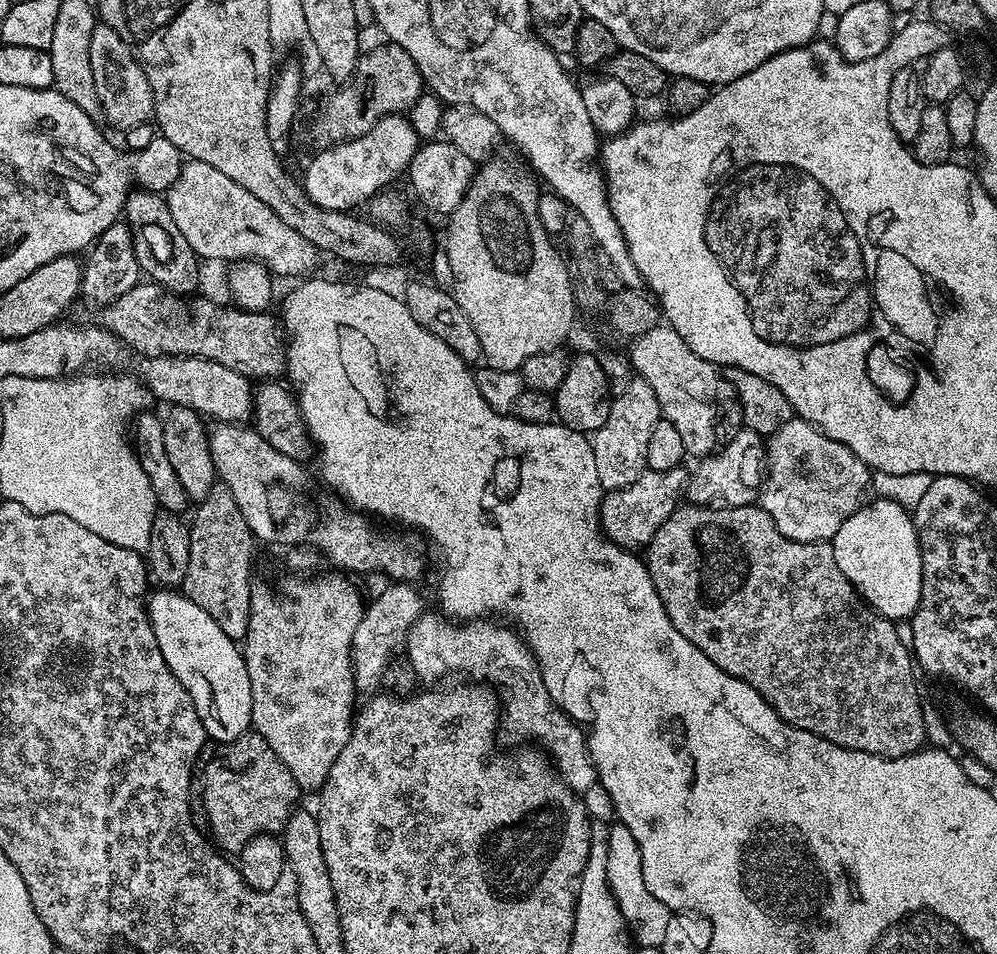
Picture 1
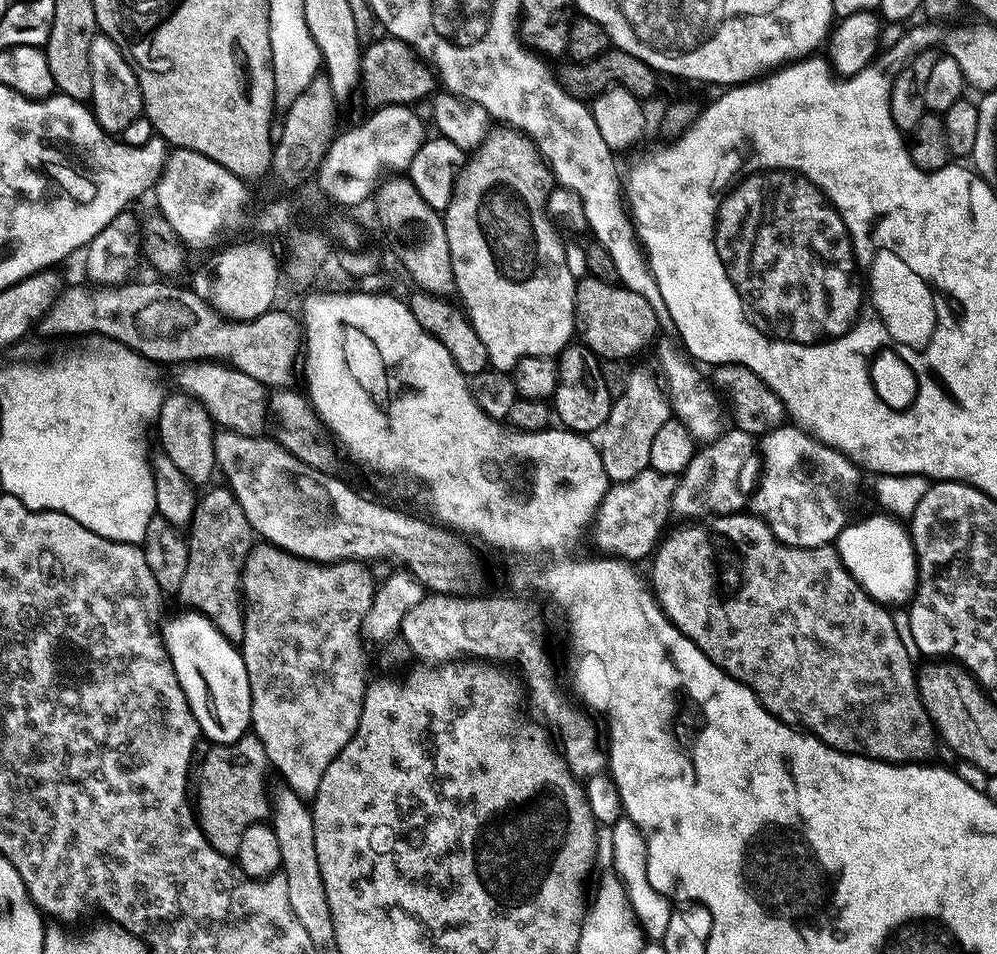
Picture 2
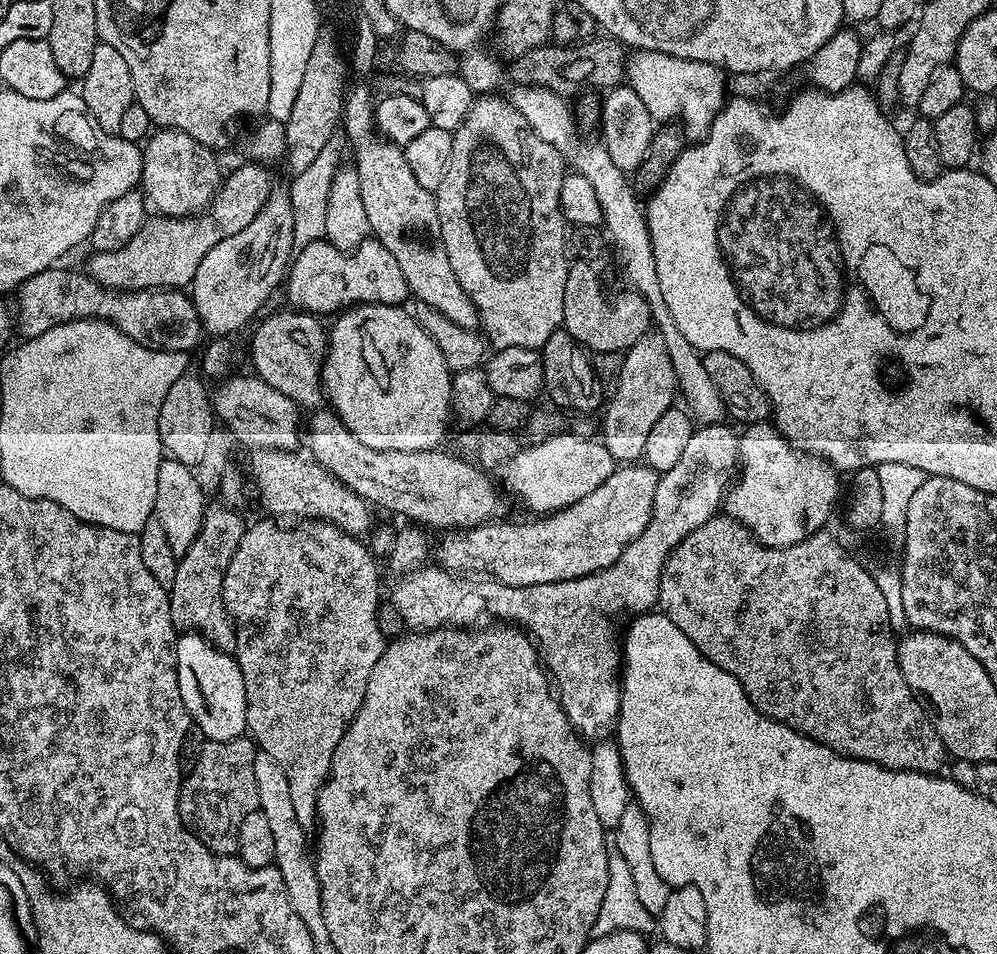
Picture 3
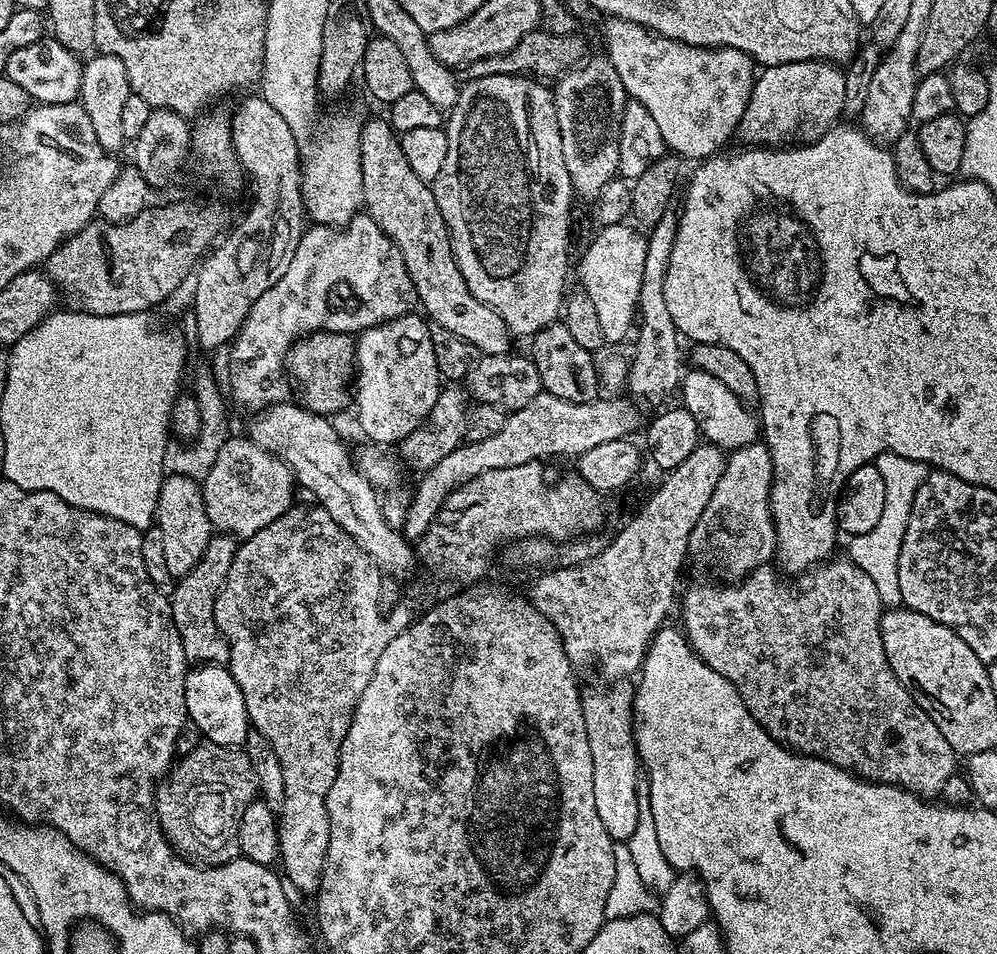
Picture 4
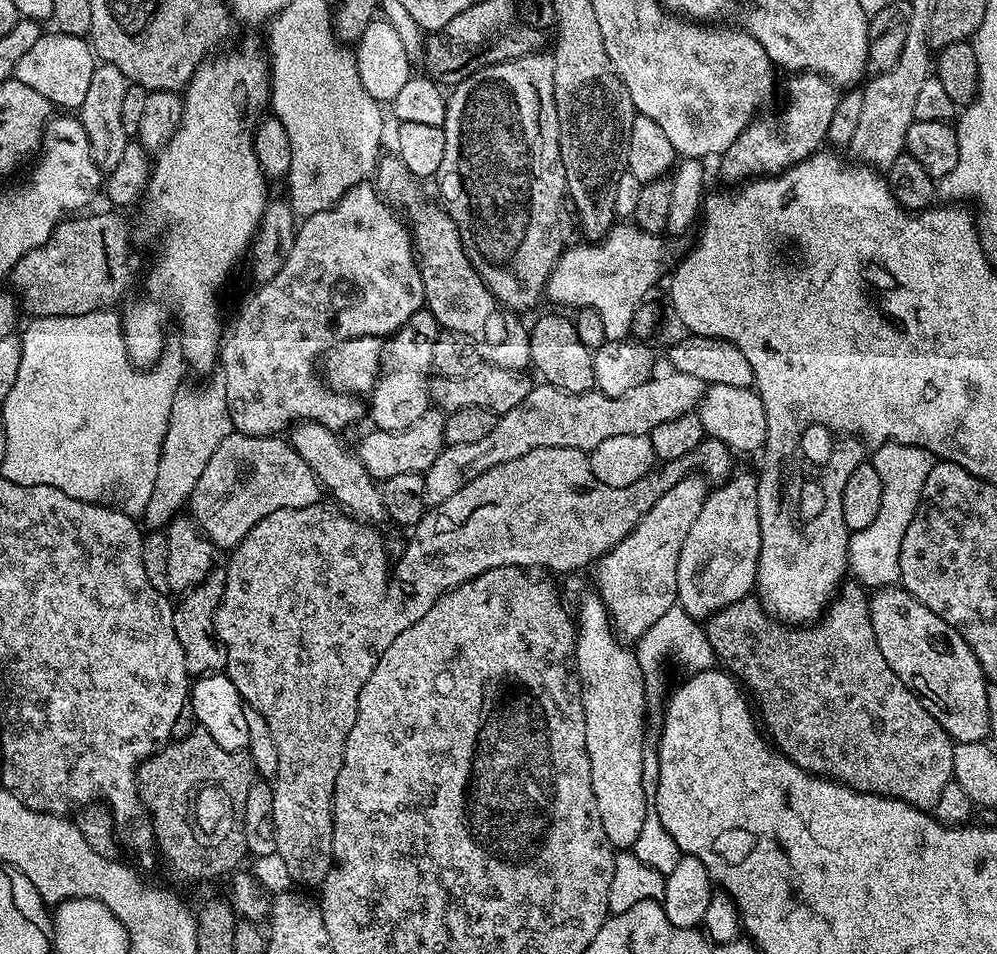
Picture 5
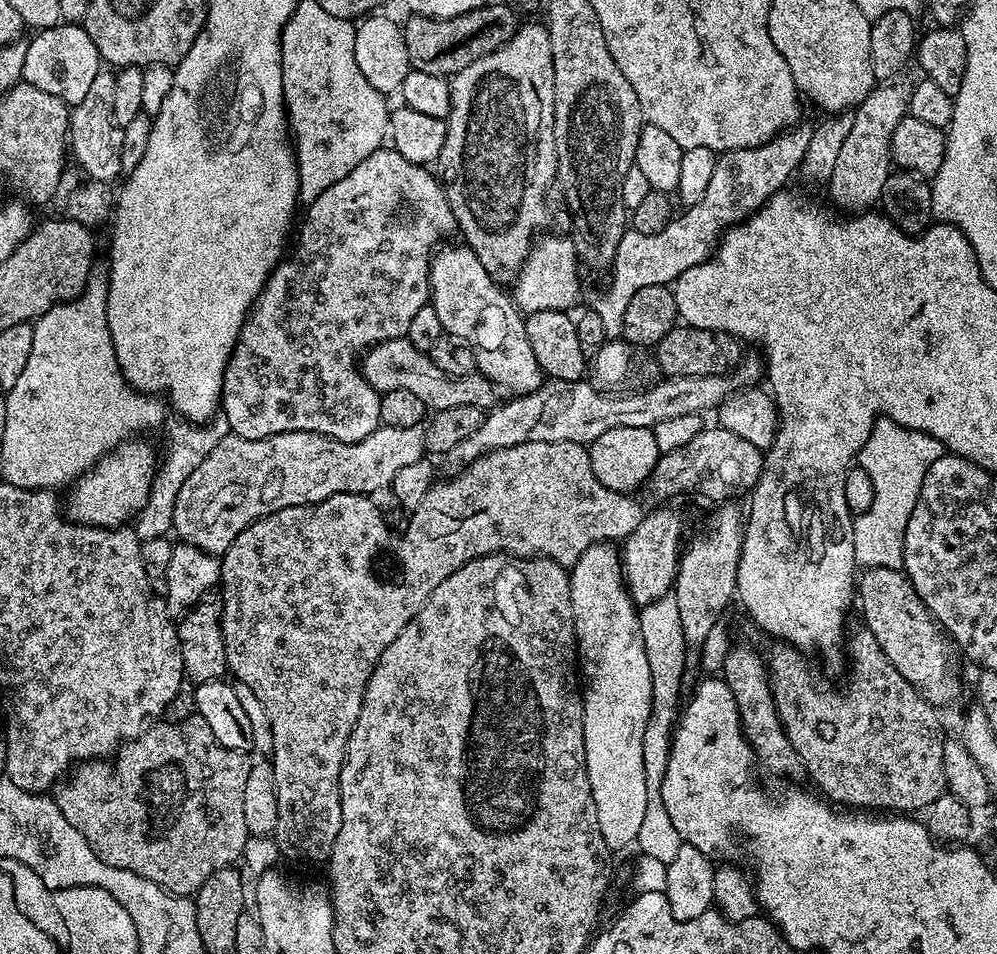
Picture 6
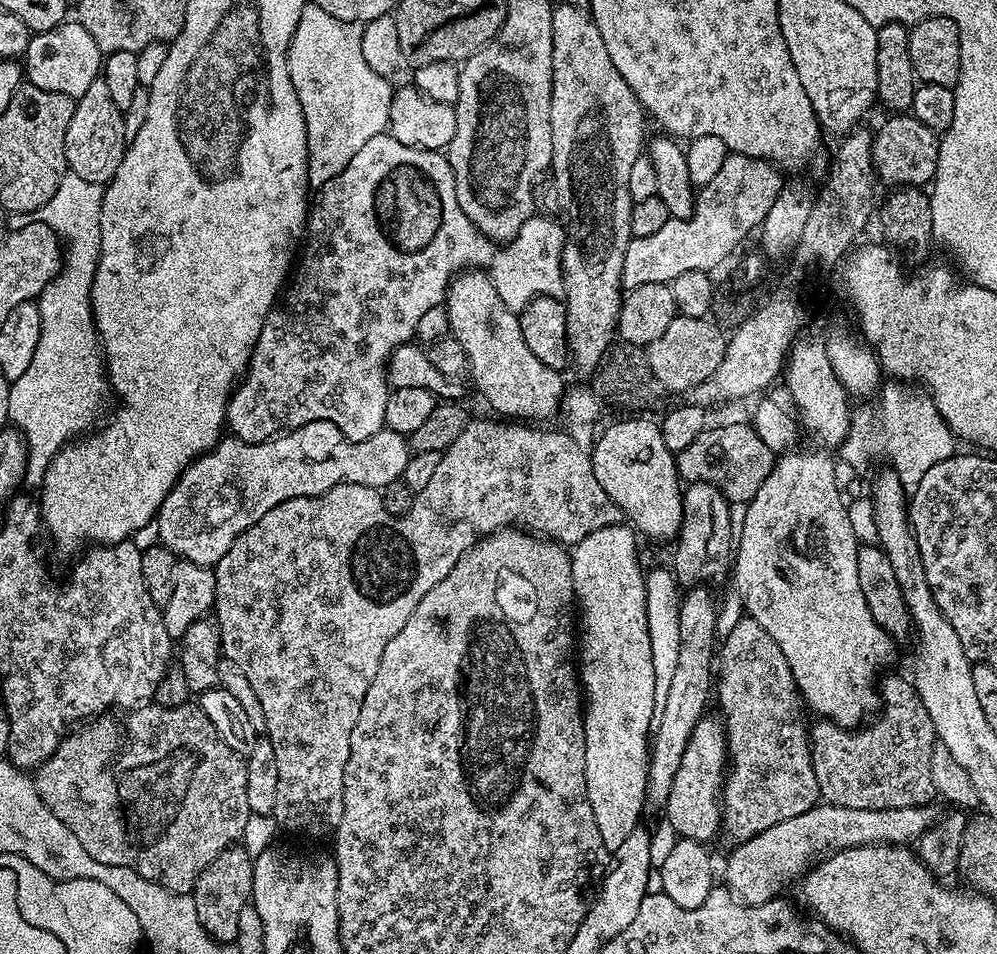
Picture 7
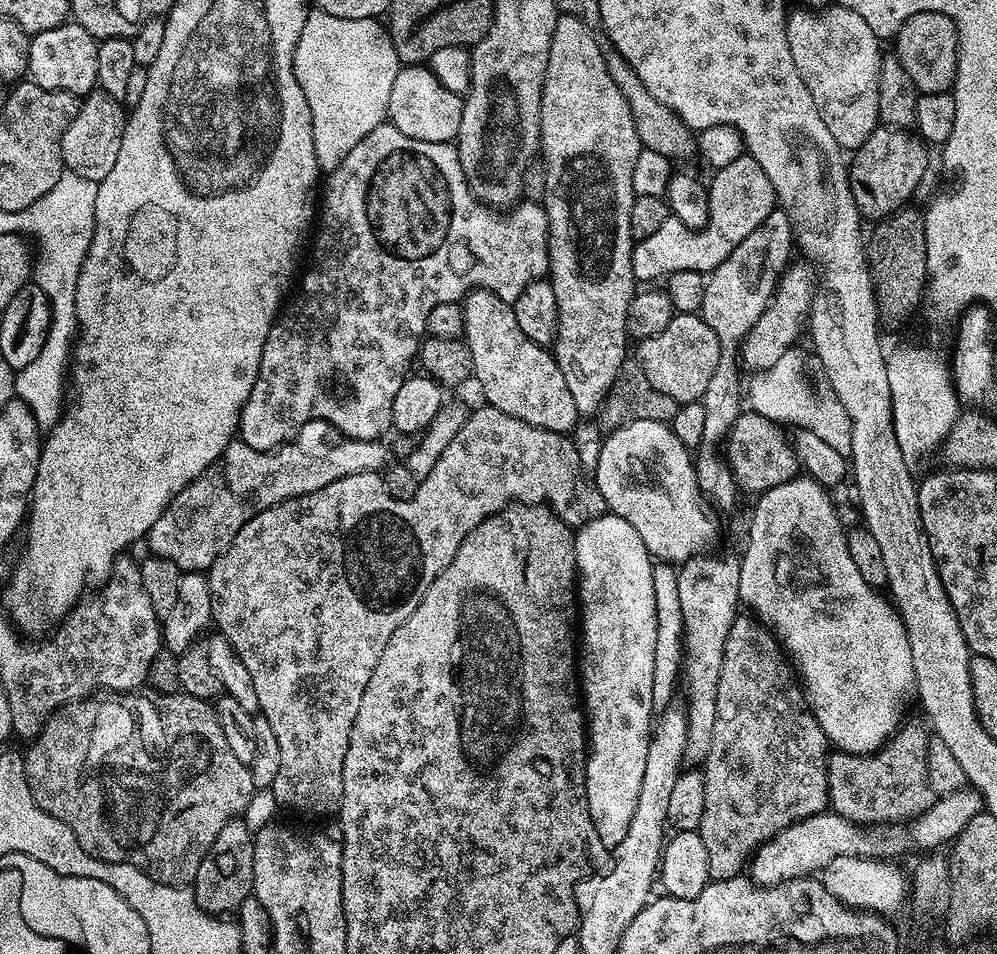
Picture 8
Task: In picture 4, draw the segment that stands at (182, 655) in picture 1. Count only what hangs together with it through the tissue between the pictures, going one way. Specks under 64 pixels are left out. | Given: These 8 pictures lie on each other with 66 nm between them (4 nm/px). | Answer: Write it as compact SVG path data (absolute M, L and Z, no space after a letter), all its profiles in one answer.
M202 664L193 667L184 677L186 710L188 719L201 732L205 741L220 744L224 748L235 748L247 741L250 725L246 714L246 702L238 682L234 682L227 667L219 664Z

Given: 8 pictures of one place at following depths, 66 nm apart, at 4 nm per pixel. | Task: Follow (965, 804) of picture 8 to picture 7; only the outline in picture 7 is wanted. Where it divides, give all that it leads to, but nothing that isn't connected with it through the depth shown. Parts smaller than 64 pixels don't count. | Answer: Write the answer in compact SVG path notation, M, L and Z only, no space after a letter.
M817 803L804 814L795 815L741 841L729 856L724 868L725 885L743 902L762 905L779 897L784 886L797 880L819 858L844 848L861 848L871 844L912 846L938 819L935 807L891 808L890 810L854 810Z

